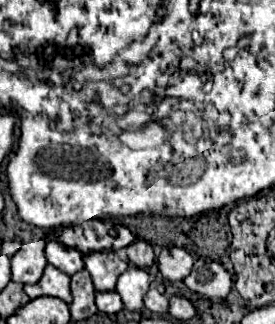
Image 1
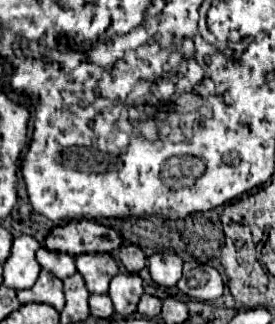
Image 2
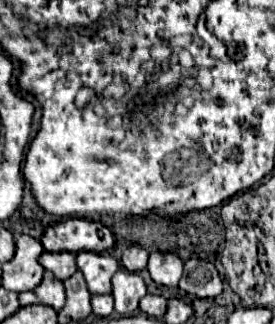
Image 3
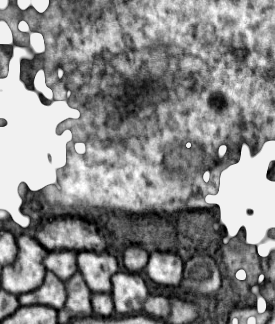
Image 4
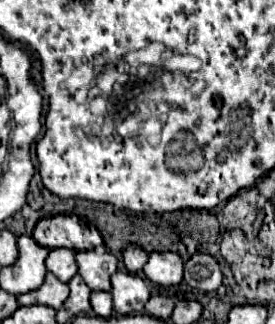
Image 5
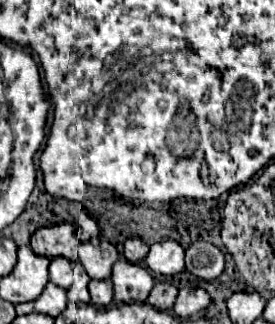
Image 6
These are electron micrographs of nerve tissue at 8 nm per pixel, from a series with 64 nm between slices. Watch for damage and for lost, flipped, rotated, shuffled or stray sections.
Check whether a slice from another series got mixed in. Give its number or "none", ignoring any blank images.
none

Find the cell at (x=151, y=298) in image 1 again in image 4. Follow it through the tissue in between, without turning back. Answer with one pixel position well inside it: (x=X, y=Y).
(x=159, y=306)

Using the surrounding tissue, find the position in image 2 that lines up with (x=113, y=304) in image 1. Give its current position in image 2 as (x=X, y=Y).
(x=104, y=308)

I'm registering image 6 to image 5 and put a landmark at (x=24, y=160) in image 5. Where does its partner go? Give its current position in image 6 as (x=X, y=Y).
(x=23, y=170)

